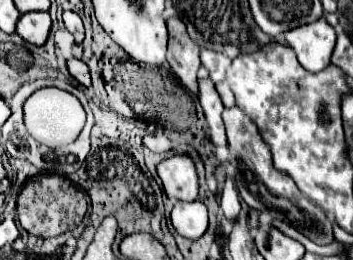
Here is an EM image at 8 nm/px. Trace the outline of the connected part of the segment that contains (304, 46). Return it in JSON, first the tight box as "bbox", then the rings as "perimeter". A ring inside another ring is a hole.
{"bbox":[283,19,335,73],"perimeter":[[[325,19],[301,25],[299,29],[289,29],[283,33],[283,39],[293,47],[299,63],[307,71],[317,73],[331,63],[331,53],[335,49],[335,29]]]}

